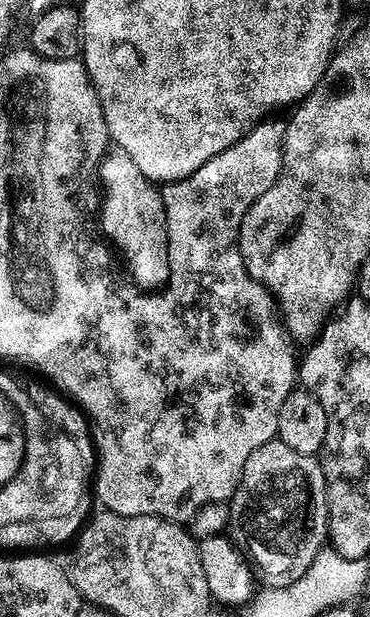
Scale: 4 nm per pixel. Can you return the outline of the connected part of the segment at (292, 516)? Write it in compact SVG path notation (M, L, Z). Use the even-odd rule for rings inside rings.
M281 441L266 442L245 460L243 475L229 499L226 533L234 548L253 567L264 587L272 588L293 584L305 575L319 550L328 541L327 536L327 485L318 457L293 452L289 444Z

